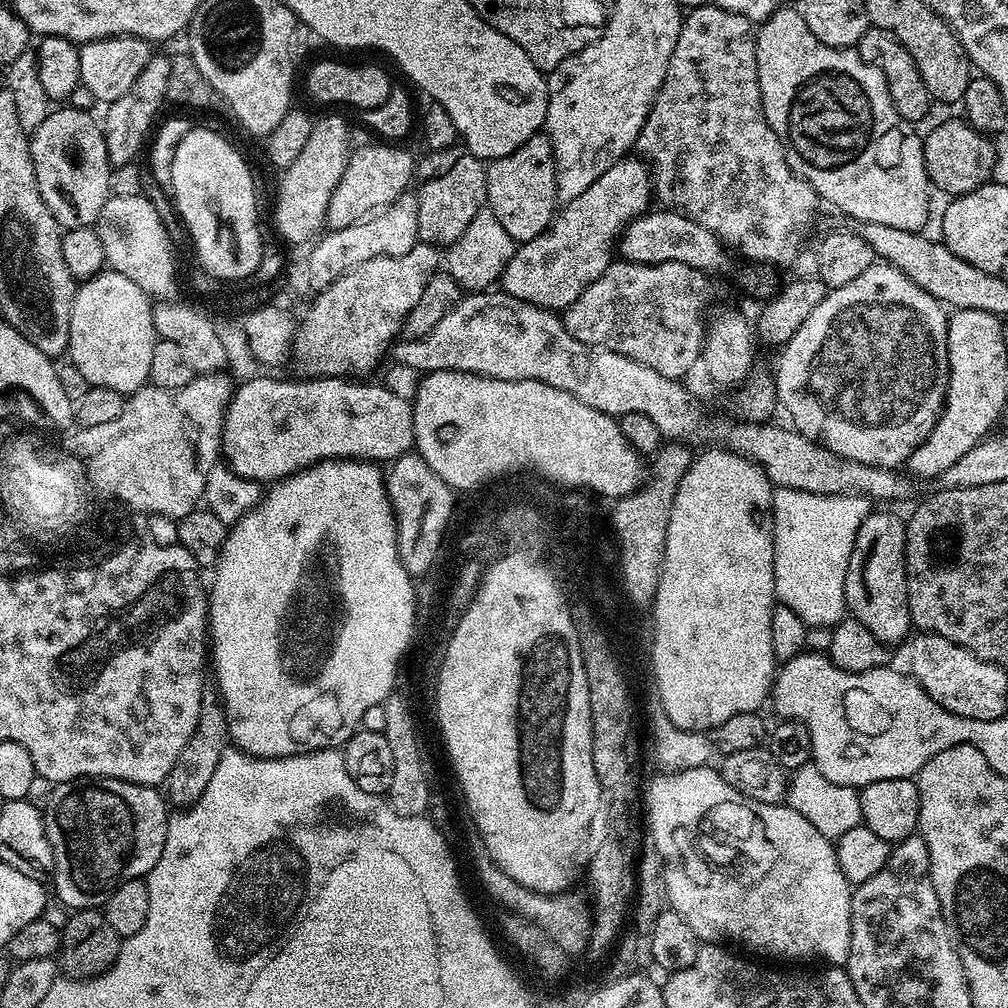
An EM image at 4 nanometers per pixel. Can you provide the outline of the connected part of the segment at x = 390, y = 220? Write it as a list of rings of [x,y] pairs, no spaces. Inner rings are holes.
[[[405,194],[391,206],[369,215],[363,222],[325,231],[311,245],[313,248],[308,256],[306,271],[310,274],[312,288],[320,291],[342,278],[342,274],[354,266],[362,266],[362,262],[370,262],[370,258],[379,256],[401,256],[409,252],[417,242],[416,202],[411,195]]]

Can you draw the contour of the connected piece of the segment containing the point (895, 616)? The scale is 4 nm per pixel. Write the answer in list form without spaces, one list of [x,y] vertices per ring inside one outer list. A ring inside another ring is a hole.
[[[869,511],[854,538],[854,550],[850,554],[844,583],[844,602],[851,619],[862,622],[862,626],[866,626],[866,630],[870,630],[878,642],[889,646],[903,645],[914,628],[908,609],[905,527],[905,521],[899,520],[892,512]]]

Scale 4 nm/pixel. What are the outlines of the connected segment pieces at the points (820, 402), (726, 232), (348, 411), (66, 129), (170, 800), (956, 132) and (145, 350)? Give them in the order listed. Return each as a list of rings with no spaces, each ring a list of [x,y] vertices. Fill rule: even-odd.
[[[874,262],[866,270],[862,270],[862,274],[854,278],[854,282],[846,282],[846,286],[831,289],[824,300],[818,302],[814,310],[811,310],[809,317],[798,326],[797,332],[783,345],[784,353],[776,364],[776,398],[779,407],[788,411],[788,416],[792,419],[789,420],[791,427],[806,438],[815,440],[823,448],[834,450],[834,454],[859,464],[893,470],[907,465],[910,454],[914,454],[914,450],[918,450],[918,446],[928,437],[930,430],[934,430],[940,411],[944,409],[944,399],[948,393],[948,318],[949,313],[945,305],[939,304],[933,296],[926,294],[926,290],[910,282],[910,278],[906,278],[906,274],[899,272],[892,264]]]
[[[704,2],[701,8],[696,8],[689,16],[687,13],[683,17],[676,49],[670,58],[670,66],[666,70],[666,78],[658,90],[656,101],[652,103],[652,112],[646,118],[634,148],[650,165],[650,172],[654,177],[655,191],[657,193],[676,191],[676,200],[681,204],[677,205],[685,213],[690,214],[692,219],[698,221],[702,226],[706,226],[706,230],[710,230],[714,235],[723,238],[733,249],[736,247],[748,259],[748,262],[755,262],[760,266],[792,264],[795,262],[796,255],[799,254],[800,247],[803,246],[804,239],[808,236],[808,232],[804,227],[816,216],[818,197],[814,186],[810,186],[810,182],[806,182],[793,172],[792,167],[788,164],[784,143],[778,138],[778,134],[774,134],[774,130],[768,124],[768,119],[764,117],[764,107],[760,97],[760,83],[758,82],[756,32],[754,31],[753,21],[742,18],[742,14],[722,10],[710,2]]]
[[[258,376],[233,391],[224,417],[221,453],[225,463],[240,478],[268,484],[295,475],[300,469],[322,460],[391,462],[413,449],[411,401],[396,396],[385,385],[378,382],[362,384],[360,380],[347,380],[345,377],[299,379],[278,380]]]
[[[57,107],[31,133],[32,161],[34,174],[38,178],[38,190],[42,194],[42,202],[50,210],[52,217],[59,222],[61,229],[86,228],[95,225],[100,216],[102,206],[107,202],[112,191],[113,165],[108,163],[106,154],[106,138],[103,127],[88,112],[80,108]]]
[[[205,687],[202,710],[198,714],[198,726],[194,726],[194,734],[190,734],[190,742],[186,742],[186,746],[182,746],[182,754],[178,754],[178,762],[174,762],[166,781],[167,803],[172,806],[177,804],[175,807],[180,810],[187,809],[188,805],[194,803],[206,790],[206,786],[214,774],[214,769],[218,766],[218,762],[229,744],[224,706],[220,702],[215,687]]]
[[[959,118],[940,123],[928,136],[923,137],[924,165],[929,183],[952,198],[987,183],[992,177],[996,157],[995,143],[983,132],[974,129],[968,121]]]
[[[102,270],[77,287],[70,310],[67,355],[70,363],[82,370],[89,386],[131,394],[149,383],[150,361],[158,339],[153,307],[142,286],[111,270]]]

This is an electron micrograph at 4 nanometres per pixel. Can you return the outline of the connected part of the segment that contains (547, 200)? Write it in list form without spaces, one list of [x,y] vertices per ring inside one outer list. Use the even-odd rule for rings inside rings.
[[[537,134],[522,142],[510,154],[491,161],[485,167],[487,211],[502,222],[506,234],[518,242],[538,238],[538,234],[547,232],[557,211],[556,199],[556,159],[552,153],[552,144],[547,135]]]

